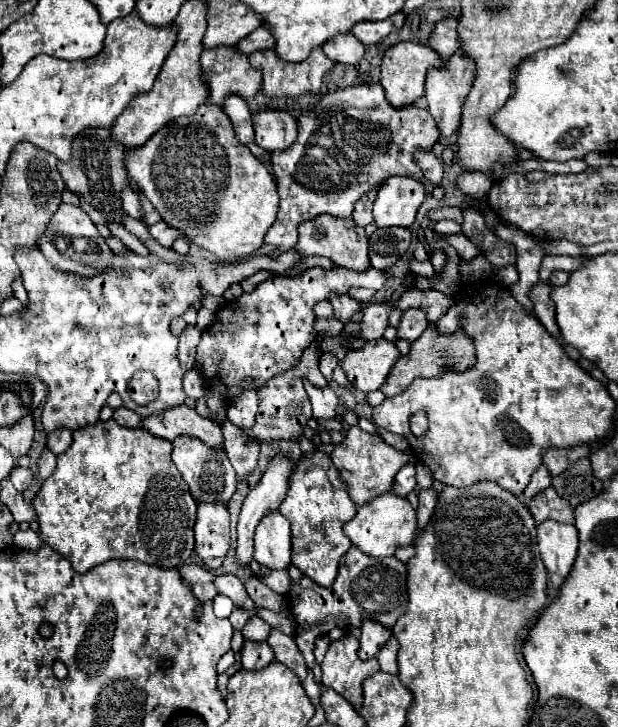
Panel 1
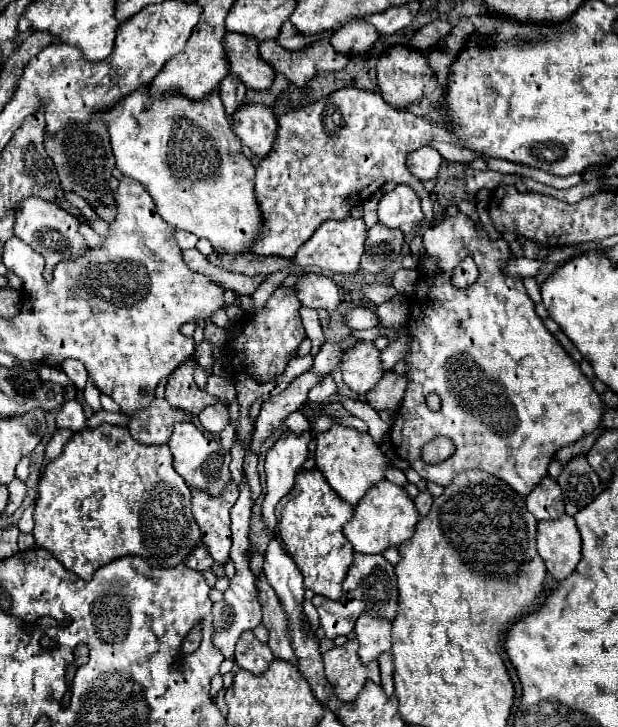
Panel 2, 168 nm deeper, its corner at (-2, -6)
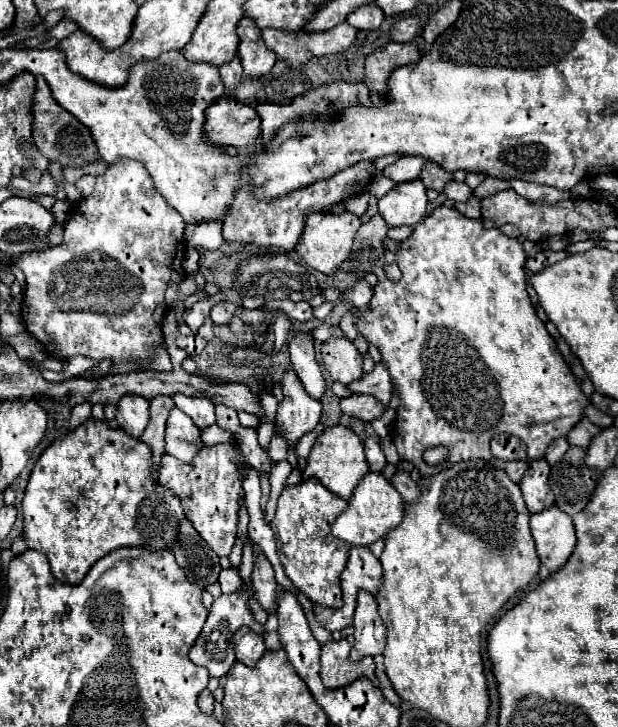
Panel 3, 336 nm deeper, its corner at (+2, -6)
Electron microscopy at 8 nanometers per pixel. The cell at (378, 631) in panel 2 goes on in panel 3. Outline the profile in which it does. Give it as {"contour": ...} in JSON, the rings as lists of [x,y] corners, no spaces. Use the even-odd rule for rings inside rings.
{"contour":[[[361,590],[357,594],[355,610],[355,644],[351,648],[351,658],[361,660],[365,656],[383,654],[385,648],[385,624],[377,614],[377,602],[373,594]]]}

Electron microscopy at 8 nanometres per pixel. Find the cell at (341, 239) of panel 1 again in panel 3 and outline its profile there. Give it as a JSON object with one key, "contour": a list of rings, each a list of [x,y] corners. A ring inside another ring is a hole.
{"contour":[[[313,212],[307,216],[307,226],[303,228],[303,234],[295,246],[295,252],[313,270],[319,270],[323,274],[333,274],[341,266],[341,262],[347,260],[347,256],[351,254],[351,246],[359,226],[361,226],[361,220],[351,212],[343,212],[343,214]]]}

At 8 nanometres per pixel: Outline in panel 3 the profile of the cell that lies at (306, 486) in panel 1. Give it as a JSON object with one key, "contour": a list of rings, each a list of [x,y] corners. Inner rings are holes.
{"contour":[[[317,478],[303,480],[281,492],[277,500],[277,514],[271,522],[277,552],[287,578],[313,602],[327,608],[339,608],[341,588],[339,576],[345,568],[349,544],[331,536],[333,520],[347,508],[347,502],[331,494]]]}

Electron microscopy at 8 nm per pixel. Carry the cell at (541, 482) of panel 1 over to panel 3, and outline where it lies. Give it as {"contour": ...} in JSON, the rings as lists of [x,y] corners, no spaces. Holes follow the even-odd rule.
{"contour":[[[557,438],[555,442],[551,442],[551,446],[547,448],[547,454],[545,454],[545,458],[547,458],[547,462],[553,466],[553,464],[557,464],[559,460],[561,460],[561,456],[565,454],[565,450],[569,448],[569,442],[567,442],[567,438]]]}

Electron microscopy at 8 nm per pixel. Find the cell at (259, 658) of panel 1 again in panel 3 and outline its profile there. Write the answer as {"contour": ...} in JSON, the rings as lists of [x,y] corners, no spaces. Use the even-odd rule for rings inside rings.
{"contour":[[[243,626],[239,632],[233,634],[233,646],[235,646],[235,656],[239,662],[247,666],[255,666],[257,660],[265,654],[265,642],[263,636],[253,632],[251,628]]]}

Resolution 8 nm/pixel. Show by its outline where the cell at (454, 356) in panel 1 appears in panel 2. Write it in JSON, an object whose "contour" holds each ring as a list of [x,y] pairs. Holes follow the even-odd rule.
{"contour":[[[389,370],[383,380],[367,394],[367,402],[375,410],[397,410],[407,390],[407,376]]]}

